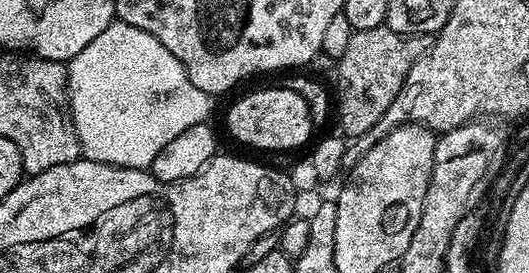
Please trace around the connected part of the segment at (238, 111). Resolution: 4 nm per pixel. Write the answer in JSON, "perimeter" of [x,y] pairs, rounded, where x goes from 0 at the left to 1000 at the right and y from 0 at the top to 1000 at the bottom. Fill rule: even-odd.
{"perimeter":[[[537,308],[457,348],[431,403],[431,476],[457,531],[478,535],[484,549],[560,549],[565,535],[580,538],[582,502],[594,487],[578,366],[571,366],[563,337],[544,326]]]}

